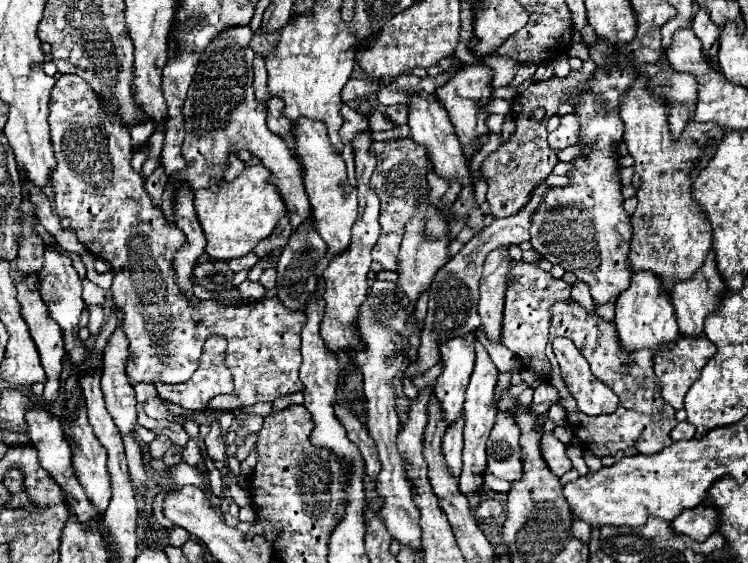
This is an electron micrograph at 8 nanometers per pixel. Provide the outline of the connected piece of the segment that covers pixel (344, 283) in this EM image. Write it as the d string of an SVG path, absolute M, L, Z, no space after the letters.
M366 128L358 132L352 140L352 150L354 150L354 162L356 162L356 190L358 190L358 218L352 226L352 240L346 250L330 258L330 264L324 272L324 302L326 302L326 314L320 324L320 334L326 342L328 348L336 350L346 350L346 348L358 348L360 340L354 332L354 320L358 316L358 306L362 300L366 300L366 274L370 270L370 248L380 236L380 222L378 222L378 212L380 212L380 202L378 196L370 190L370 176L378 164L378 158L370 150L372 146L372 130Z

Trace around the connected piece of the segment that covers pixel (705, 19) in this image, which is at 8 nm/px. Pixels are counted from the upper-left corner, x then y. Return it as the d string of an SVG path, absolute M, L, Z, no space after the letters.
M698 8L696 14L694 14L694 20L692 20L692 30L694 30L694 34L700 38L700 42L702 42L704 58L706 58L710 64L714 64L714 62L708 58L708 50L710 50L710 46L720 38L722 28L718 28L718 26L710 20L710 16L708 16L708 12L706 12L704 8Z

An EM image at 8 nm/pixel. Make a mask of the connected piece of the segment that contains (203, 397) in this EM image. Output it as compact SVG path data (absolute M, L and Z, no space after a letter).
M208 336L204 342L202 356L198 360L198 370L194 372L194 376L184 384L156 384L160 398L180 404L186 410L204 410L204 406L208 404L210 398L218 396L218 394L230 394L234 390L234 378L232 378L232 372L226 368L226 348L227 341L222 336Z

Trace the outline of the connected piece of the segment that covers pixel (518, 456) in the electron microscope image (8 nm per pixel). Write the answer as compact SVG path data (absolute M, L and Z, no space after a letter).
M508 412L496 414L496 424L486 442L488 472L496 478L514 482L524 476L522 472L522 448L518 448L520 428L514 424Z

